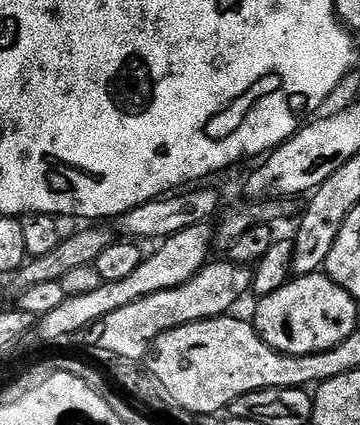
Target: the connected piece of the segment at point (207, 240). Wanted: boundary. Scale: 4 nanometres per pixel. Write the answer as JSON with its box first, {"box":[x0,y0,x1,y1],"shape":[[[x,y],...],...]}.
{"box":[36,223,215,340],"shape":[[[208,223],[191,226],[174,236],[160,241],[156,245],[153,256],[146,255],[139,266],[135,266],[128,278],[123,282],[102,282],[91,293],[78,296],[66,296],[63,306],[51,310],[51,314],[40,317],[36,325],[36,335],[41,335],[45,340],[65,340],[84,328],[89,328],[100,322],[107,314],[115,314],[115,310],[123,310],[123,306],[131,306],[131,302],[139,302],[139,298],[147,298],[151,294],[159,294],[163,290],[175,290],[183,286],[200,268],[210,263],[209,251],[215,248],[215,232]]]}

